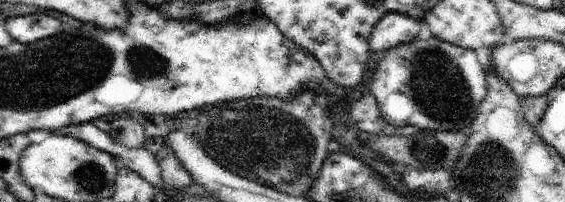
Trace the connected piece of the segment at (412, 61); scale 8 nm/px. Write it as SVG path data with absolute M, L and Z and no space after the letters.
M418 36L409 44L403 42L383 54L370 78L369 93L375 96L383 118L393 126L413 125L421 131L433 132L467 131L477 118L479 106L487 96L487 74L474 50L465 50L435 36L428 40Z

